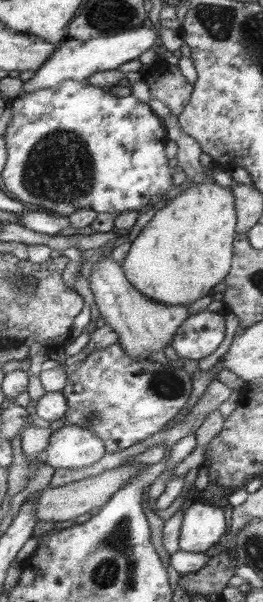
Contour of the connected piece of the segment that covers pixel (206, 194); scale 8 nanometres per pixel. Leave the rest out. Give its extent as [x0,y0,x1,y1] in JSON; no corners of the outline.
[121,176,238,306]

